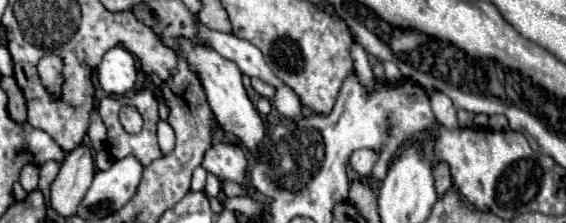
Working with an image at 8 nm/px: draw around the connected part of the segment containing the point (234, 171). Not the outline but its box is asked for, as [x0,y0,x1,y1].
[205,142,249,184]

